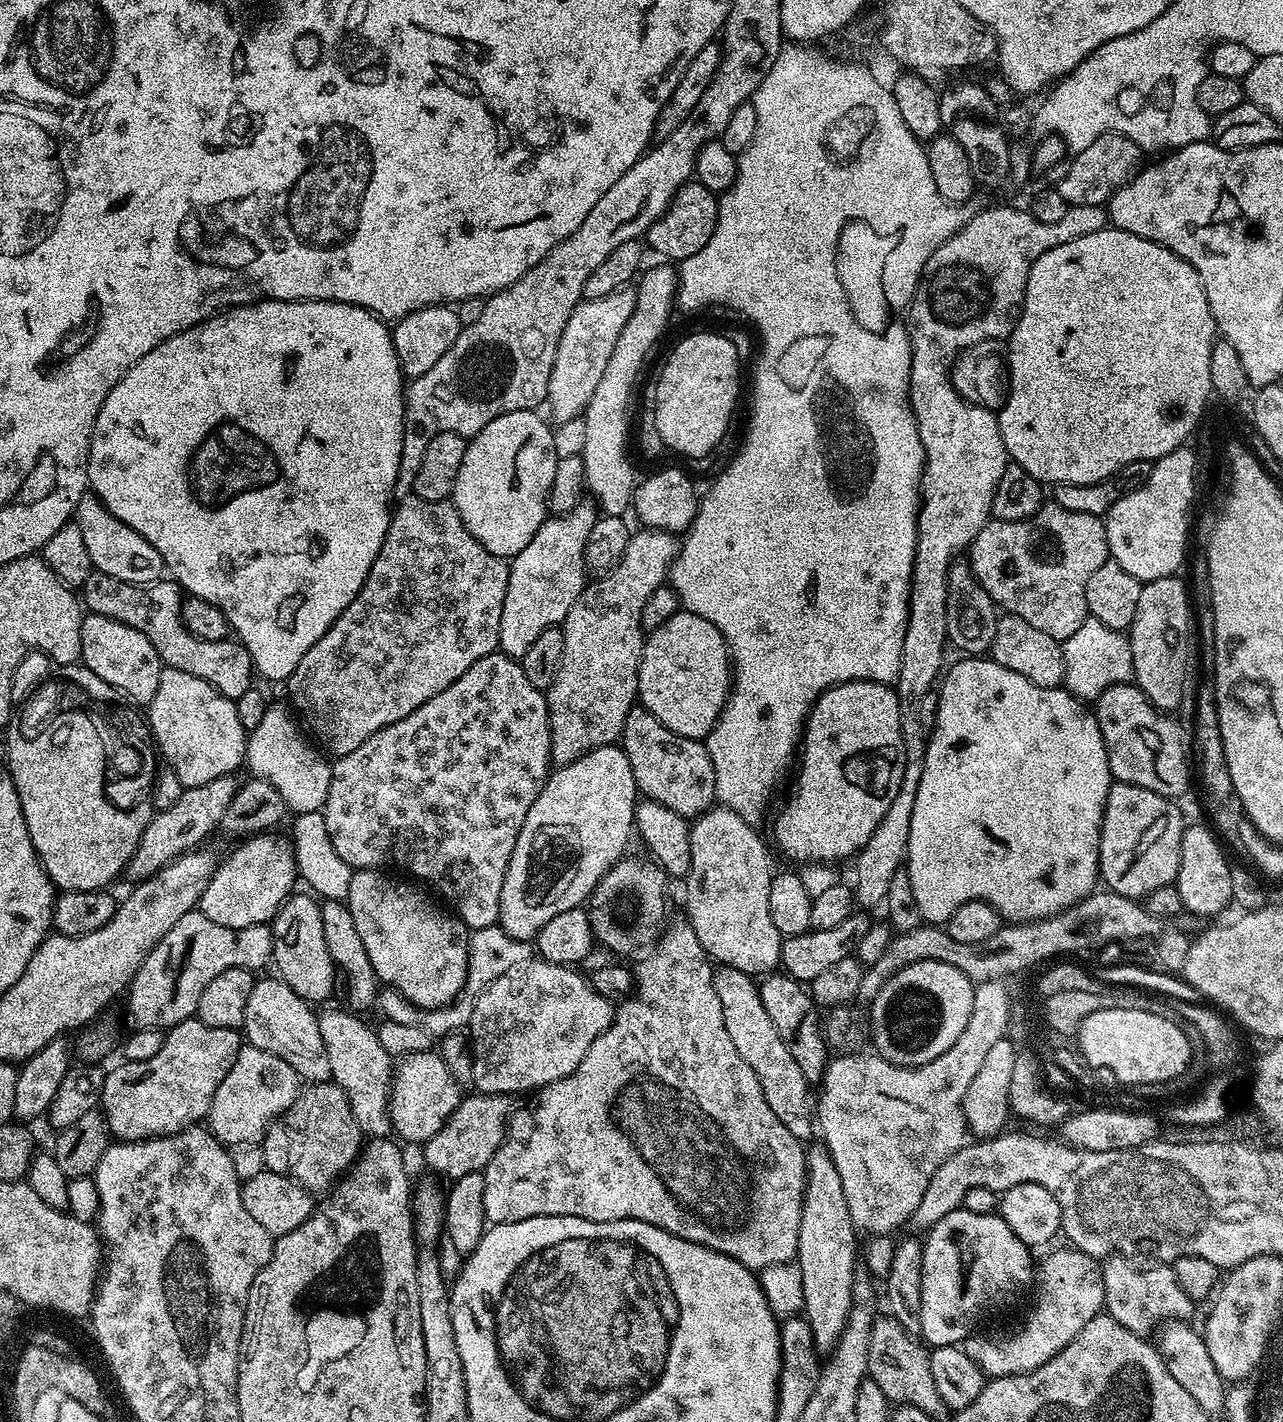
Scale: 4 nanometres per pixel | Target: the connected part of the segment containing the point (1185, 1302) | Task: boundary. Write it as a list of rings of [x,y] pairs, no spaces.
[[[1114,1255],[1103,1261],[1105,1290],[1104,1308],[1107,1315],[1113,1316],[1126,1330],[1148,1334],[1148,1331],[1164,1324],[1169,1320],[1191,1321],[1194,1302],[1178,1286],[1178,1278],[1171,1266],[1148,1266],[1139,1268],[1139,1263],[1129,1257]]]

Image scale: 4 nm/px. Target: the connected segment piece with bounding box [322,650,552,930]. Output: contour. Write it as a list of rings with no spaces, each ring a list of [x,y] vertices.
[[[497,650],[486,654],[486,658],[478,658],[458,682],[446,686],[442,694],[434,694],[418,710],[406,714],[398,722],[370,734],[358,750],[350,750],[350,754],[335,757],[331,761],[332,777],[330,790],[322,809],[326,822],[326,834],[330,834],[330,842],[334,842],[334,850],[338,850],[338,858],[346,862],[354,870],[361,868],[387,869],[387,864],[401,864],[409,868],[425,885],[433,884],[446,899],[452,903],[451,911],[463,920],[470,930],[493,927],[500,918],[500,895],[502,882],[506,874],[506,866],[510,866],[510,854],[514,854],[514,842],[518,842],[518,834],[522,830],[522,822],[526,822],[526,814],[530,814],[530,806],[534,806],[536,796],[544,788],[544,781],[550,775],[552,764],[552,735],[550,734],[550,718],[548,717],[548,698],[541,689],[535,688],[526,678],[524,665],[519,659],[505,656]]]

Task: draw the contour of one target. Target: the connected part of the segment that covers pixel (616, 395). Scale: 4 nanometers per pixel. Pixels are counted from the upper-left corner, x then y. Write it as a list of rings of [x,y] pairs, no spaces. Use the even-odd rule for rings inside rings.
[[[662,262],[647,271],[645,269],[636,284],[635,308],[630,321],[622,328],[622,334],[615,342],[614,352],[606,362],[605,373],[594,388],[590,402],[584,408],[584,432],[582,449],[584,479],[587,491],[593,494],[593,501],[601,513],[608,516],[625,515],[631,507],[635,492],[636,477],[631,464],[626,461],[626,436],[628,434],[628,410],[634,390],[646,358],[665,330],[672,308],[676,306],[676,292],[679,288],[679,273],[669,263]]]

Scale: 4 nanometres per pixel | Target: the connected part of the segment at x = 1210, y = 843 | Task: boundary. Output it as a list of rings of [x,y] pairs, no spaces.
[[[1189,823],[1185,827],[1180,847],[1180,865],[1174,881],[1180,900],[1184,903],[1184,912],[1199,918],[1216,916],[1227,904],[1233,903],[1230,861],[1220,849],[1221,841],[1217,833],[1207,823],[1204,824]]]

